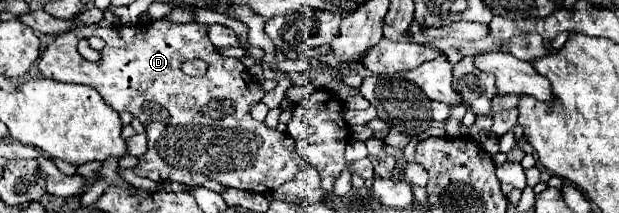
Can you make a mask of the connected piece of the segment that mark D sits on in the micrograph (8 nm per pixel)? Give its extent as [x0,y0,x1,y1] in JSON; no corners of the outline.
[38,18,308,192]

